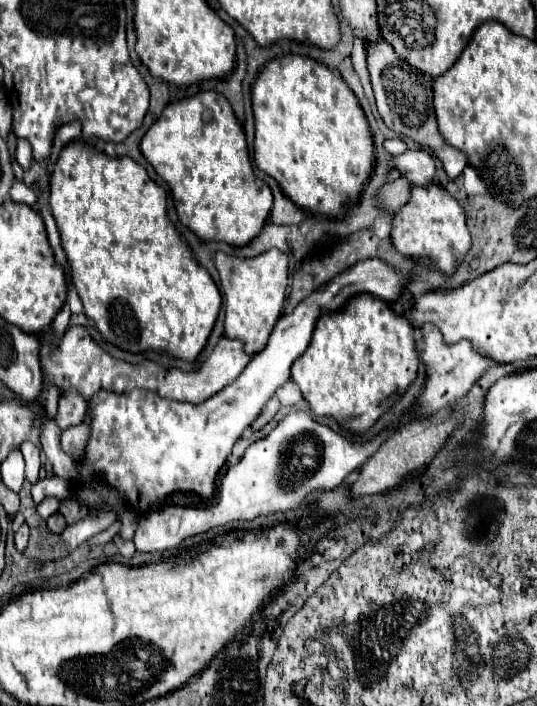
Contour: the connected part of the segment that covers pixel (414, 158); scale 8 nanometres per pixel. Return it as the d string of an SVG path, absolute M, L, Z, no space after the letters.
M404 151L394 155L392 167L414 185L426 185L434 179L434 159L426 151Z

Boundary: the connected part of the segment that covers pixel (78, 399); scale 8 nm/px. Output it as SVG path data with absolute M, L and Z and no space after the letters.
M76 391L68 393L64 399L58 401L58 415L56 415L58 427L68 429L72 425L82 423L86 407L88 407L88 403L82 395L76 395Z

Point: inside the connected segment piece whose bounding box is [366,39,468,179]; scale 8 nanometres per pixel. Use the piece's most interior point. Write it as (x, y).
(404, 96)

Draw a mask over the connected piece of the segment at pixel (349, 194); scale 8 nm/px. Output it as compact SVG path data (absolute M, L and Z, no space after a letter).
M284 55L268 61L252 87L252 113L256 123L256 163L258 167L274 177L282 191L302 209L320 211L324 215L338 215L344 207L356 201L364 189L364 183L370 177L374 161L374 143L364 111L344 83L344 79L330 71L326 65L302 57L302 55Z

